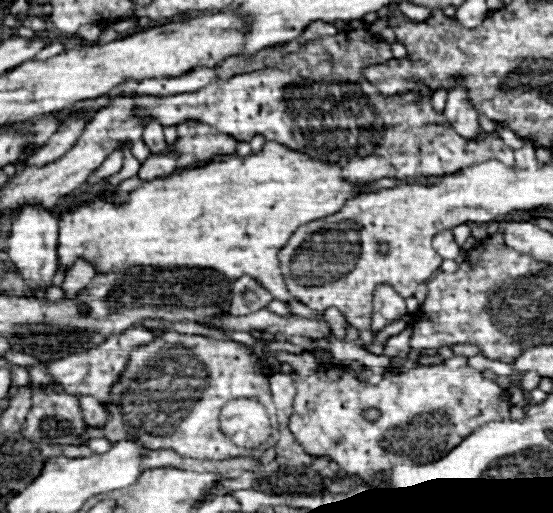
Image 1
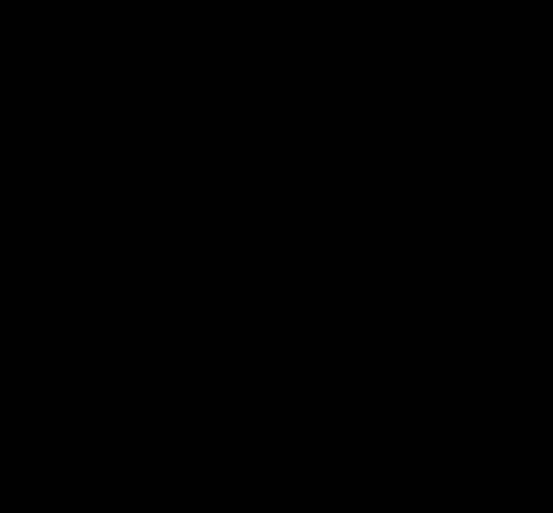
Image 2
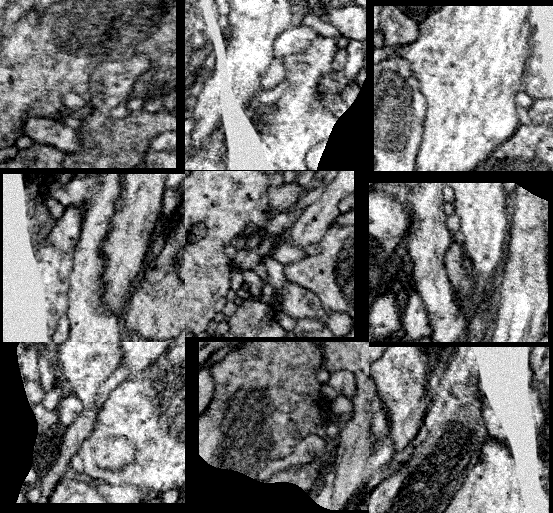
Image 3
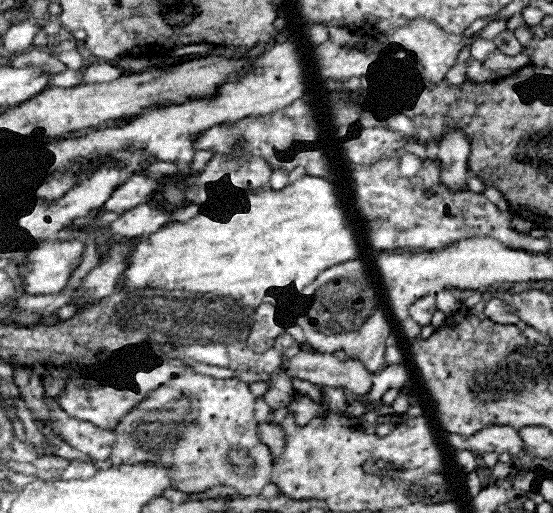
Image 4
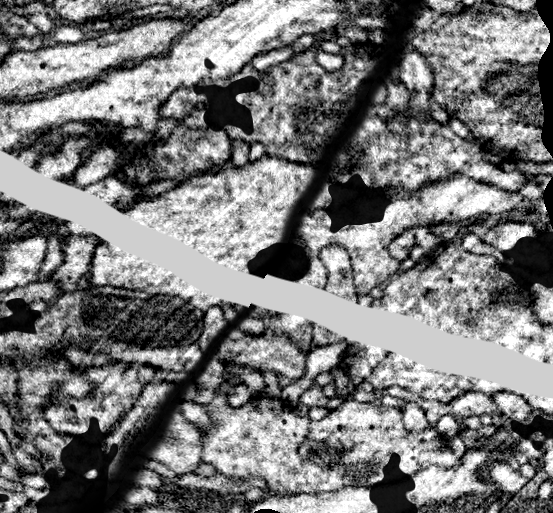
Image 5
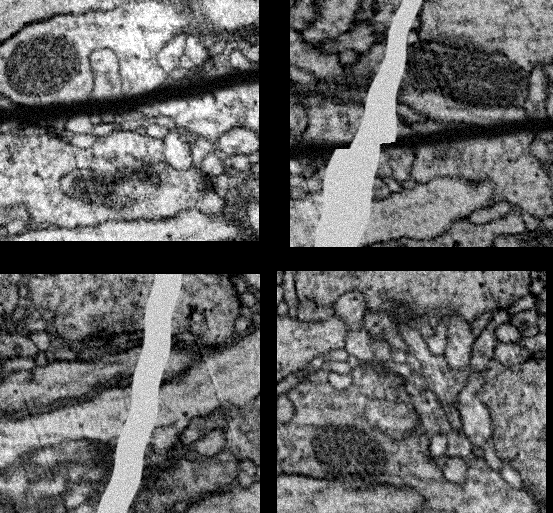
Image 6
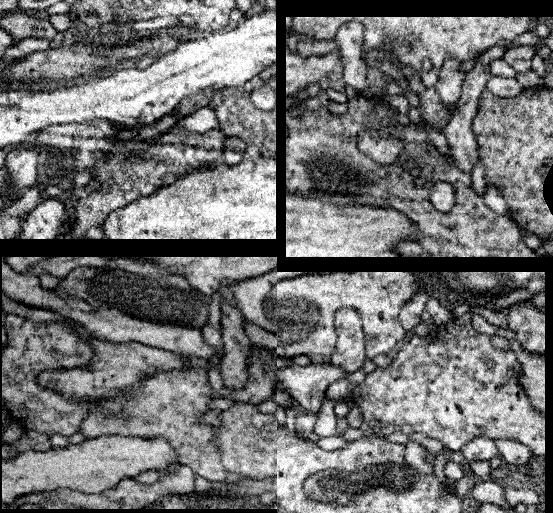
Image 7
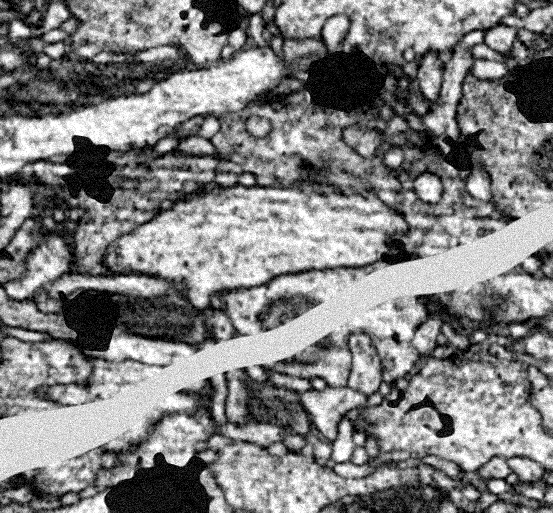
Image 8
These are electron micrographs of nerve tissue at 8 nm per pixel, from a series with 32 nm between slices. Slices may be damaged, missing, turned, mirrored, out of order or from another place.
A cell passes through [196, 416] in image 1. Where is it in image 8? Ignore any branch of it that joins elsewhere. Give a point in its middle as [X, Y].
[172, 447]

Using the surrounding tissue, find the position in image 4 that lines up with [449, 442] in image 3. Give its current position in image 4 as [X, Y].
[142, 325]

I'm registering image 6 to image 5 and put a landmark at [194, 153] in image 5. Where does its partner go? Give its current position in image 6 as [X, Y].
[202, 478]

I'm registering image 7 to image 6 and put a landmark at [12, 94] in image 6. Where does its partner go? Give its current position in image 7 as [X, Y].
[266, 326]

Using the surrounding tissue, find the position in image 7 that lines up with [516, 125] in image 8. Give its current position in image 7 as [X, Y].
[532, 138]

